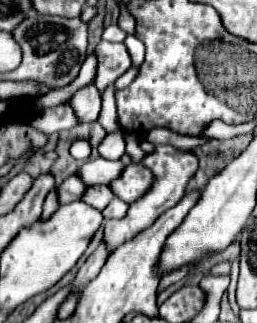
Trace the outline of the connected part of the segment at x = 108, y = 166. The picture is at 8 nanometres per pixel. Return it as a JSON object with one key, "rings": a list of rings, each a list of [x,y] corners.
{"rings":[[[97,158],[97,160],[87,160],[77,176],[83,180],[85,186],[95,186],[95,184],[109,184],[111,180],[115,180],[123,170],[123,164],[105,160],[105,158]]]}

